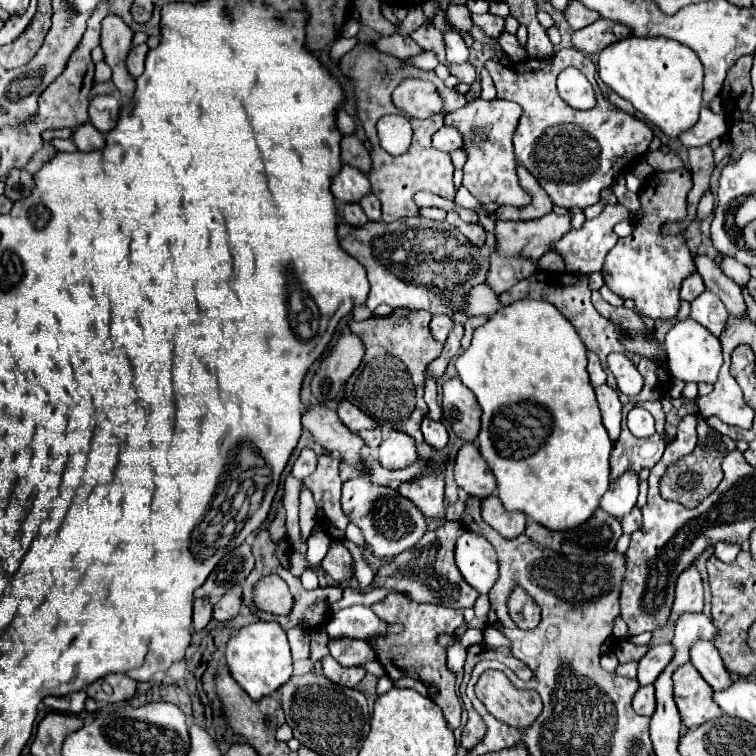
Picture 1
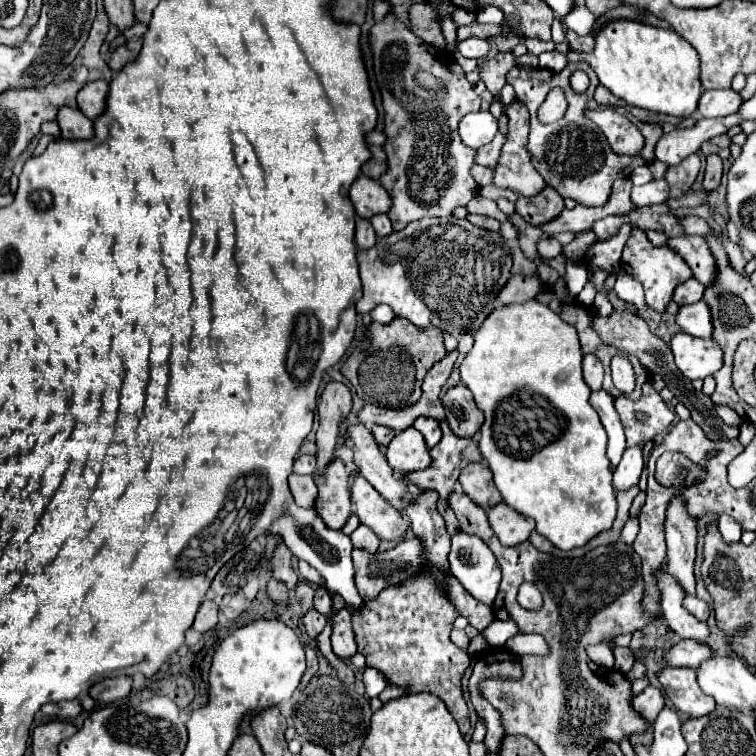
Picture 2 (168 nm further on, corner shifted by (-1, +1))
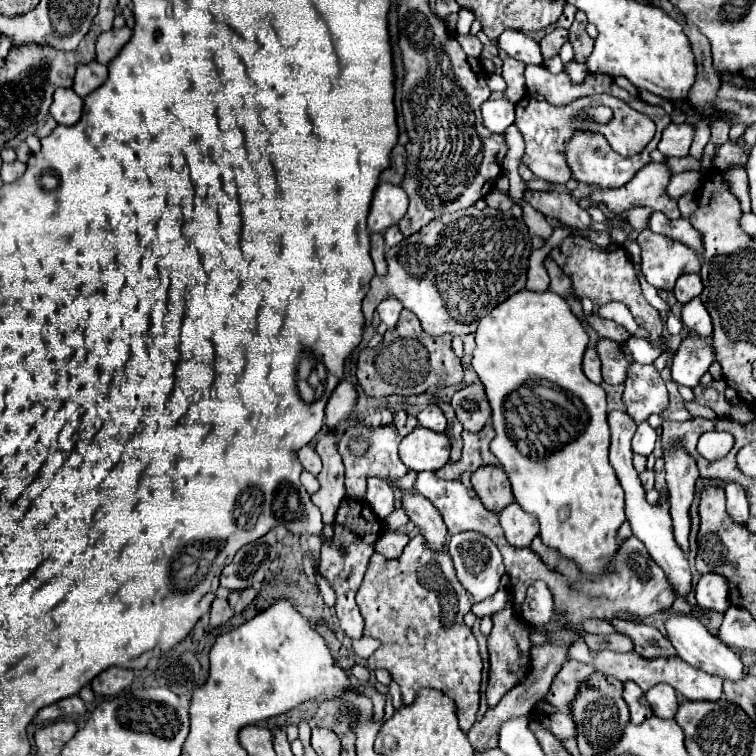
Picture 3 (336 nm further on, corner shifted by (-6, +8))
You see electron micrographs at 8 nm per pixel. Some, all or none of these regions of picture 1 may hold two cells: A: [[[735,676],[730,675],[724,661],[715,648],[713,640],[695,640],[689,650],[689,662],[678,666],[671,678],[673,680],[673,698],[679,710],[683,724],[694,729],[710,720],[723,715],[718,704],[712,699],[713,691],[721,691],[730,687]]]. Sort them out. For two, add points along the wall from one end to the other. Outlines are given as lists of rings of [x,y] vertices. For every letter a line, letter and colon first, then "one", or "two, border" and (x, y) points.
A: two, border (689, 660), (700, 675), (713, 690)

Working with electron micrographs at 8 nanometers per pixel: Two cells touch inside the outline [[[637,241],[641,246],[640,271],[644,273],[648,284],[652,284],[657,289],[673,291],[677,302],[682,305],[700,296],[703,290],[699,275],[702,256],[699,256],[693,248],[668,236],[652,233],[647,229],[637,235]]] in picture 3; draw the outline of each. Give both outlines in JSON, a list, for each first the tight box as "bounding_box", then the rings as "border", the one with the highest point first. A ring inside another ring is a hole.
[{"bounding_box":[637,229,702,291],"border":[[[645,229],[637,241],[641,246],[640,271],[654,288],[673,291],[680,275],[701,269],[702,256],[673,238]]]},{"bounding_box":[673,273,703,305],"border":[[[686,273],[676,279],[673,289],[674,297],[682,305],[700,296],[703,285],[699,273]]]}]

